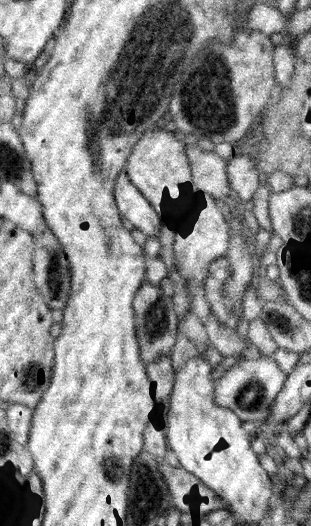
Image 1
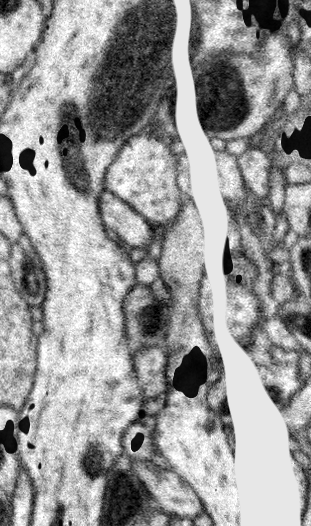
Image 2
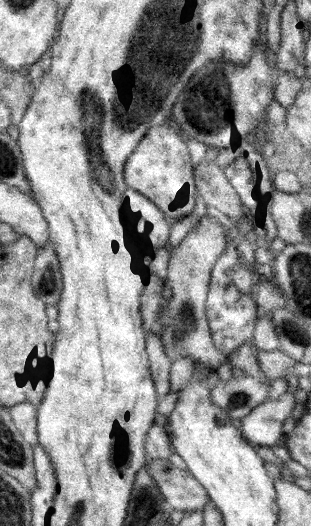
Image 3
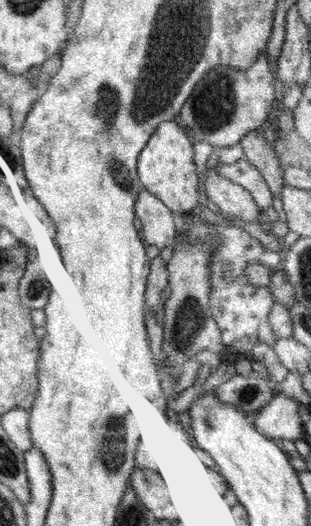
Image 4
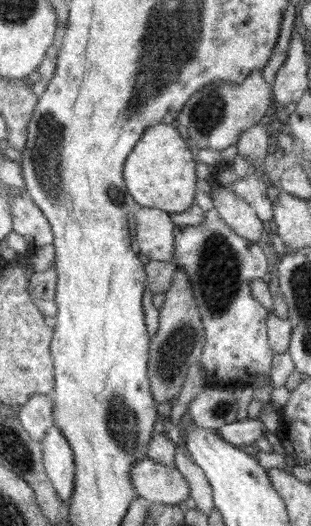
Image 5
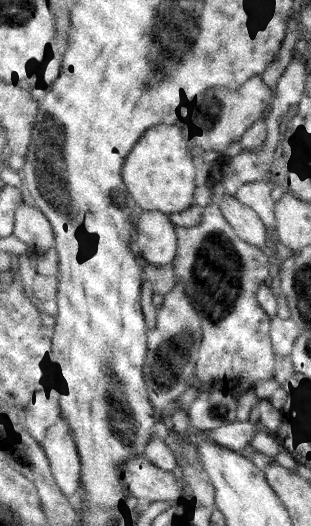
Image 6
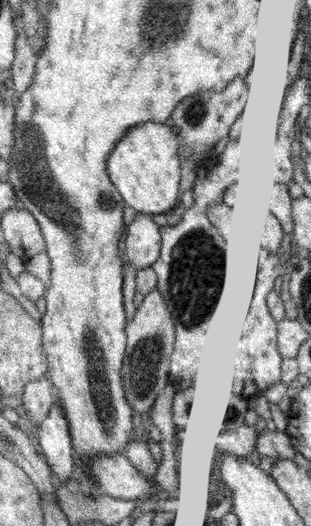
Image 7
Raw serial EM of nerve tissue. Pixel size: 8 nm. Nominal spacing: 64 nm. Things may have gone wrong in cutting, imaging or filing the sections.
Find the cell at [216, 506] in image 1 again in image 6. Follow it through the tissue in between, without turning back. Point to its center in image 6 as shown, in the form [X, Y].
[143, 480]

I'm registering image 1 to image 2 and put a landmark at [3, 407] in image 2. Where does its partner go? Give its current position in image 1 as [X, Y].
[18, 403]

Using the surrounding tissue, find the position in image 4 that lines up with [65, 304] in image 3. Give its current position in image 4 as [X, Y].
[55, 309]

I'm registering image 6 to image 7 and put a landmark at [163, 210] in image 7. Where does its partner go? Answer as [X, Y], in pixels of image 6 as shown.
[178, 209]

